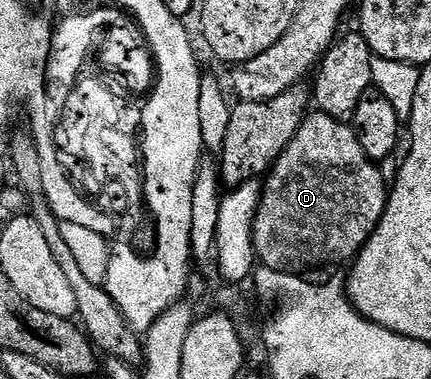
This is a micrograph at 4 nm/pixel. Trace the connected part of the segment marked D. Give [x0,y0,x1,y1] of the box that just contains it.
[253,111,389,275]

